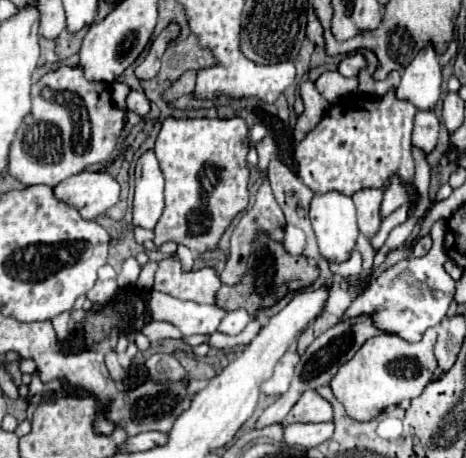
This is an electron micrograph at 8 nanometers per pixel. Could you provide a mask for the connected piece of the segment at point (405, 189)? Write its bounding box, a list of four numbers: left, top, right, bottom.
[380,174,420,218]

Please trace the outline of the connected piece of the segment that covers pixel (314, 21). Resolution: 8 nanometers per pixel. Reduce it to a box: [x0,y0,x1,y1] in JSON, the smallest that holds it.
[306,18,324,48]

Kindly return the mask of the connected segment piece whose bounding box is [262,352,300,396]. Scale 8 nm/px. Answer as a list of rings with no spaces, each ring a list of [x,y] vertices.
[[[288,352],[280,358],[280,362],[274,368],[274,374],[262,384],[262,392],[270,394],[270,396],[280,396],[284,394],[284,390],[288,390],[296,362],[300,360],[298,352]]]

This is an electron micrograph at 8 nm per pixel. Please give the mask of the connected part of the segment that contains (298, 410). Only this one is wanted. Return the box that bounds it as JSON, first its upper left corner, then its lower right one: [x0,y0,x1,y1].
[286,390,332,424]

